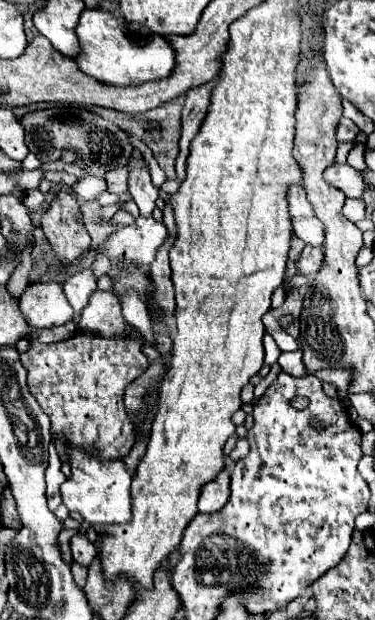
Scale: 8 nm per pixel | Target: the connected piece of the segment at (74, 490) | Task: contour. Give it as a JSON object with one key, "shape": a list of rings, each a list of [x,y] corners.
{"shape":[[[67,446],[69,454],[69,464],[71,464],[71,478],[61,486],[61,498],[63,504],[69,508],[69,512],[79,512],[81,518],[89,524],[123,524],[129,522],[131,518],[131,494],[129,494],[129,484],[131,484],[131,474],[125,468],[123,460],[99,460],[93,454],[85,454],[83,450],[73,450]]]}

